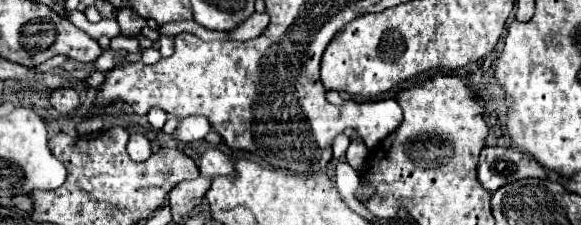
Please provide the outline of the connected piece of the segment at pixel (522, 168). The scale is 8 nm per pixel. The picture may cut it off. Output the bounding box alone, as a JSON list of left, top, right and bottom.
[478,147,548,191]

